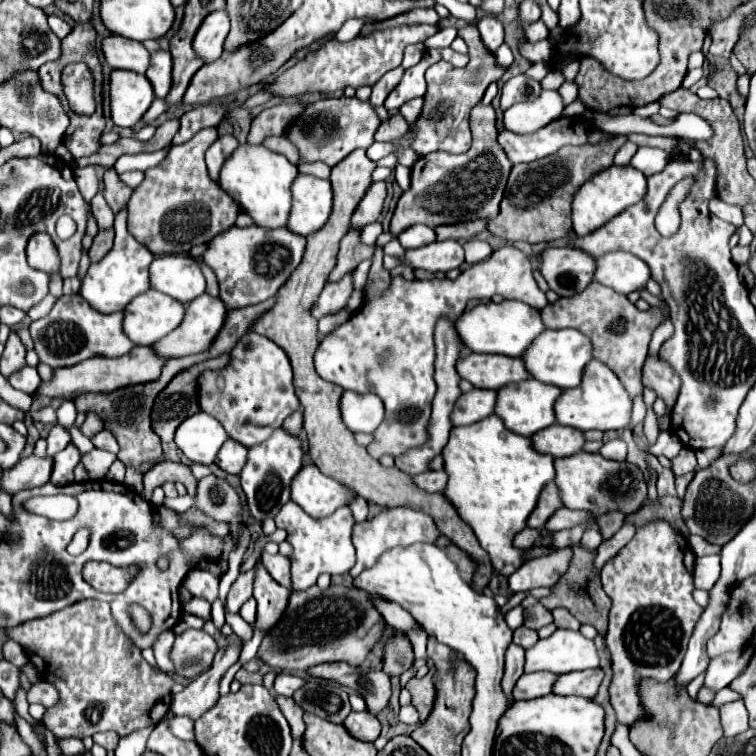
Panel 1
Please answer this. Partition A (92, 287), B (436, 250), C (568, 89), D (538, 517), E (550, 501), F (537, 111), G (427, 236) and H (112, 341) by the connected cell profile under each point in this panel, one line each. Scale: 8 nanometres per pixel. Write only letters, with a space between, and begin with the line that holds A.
A
B
C
D E
F
G
H

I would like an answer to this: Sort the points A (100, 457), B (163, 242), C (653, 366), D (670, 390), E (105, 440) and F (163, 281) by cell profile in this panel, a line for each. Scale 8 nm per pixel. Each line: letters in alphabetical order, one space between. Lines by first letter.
A
B
C D
E
F

